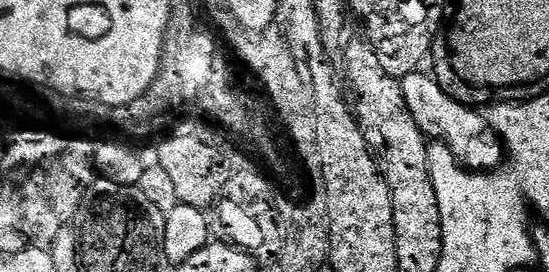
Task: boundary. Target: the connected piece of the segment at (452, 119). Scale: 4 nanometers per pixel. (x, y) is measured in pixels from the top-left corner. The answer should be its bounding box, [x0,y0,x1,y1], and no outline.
[401,70,503,170]

